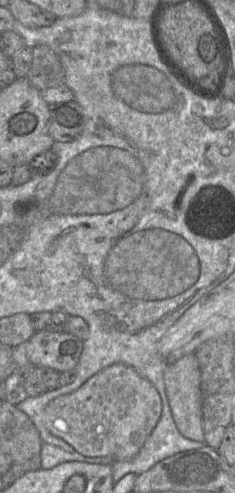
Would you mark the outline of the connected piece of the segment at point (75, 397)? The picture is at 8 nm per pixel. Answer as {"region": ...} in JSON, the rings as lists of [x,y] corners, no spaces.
{"region":[[[114,363],[94,374],[76,391],[51,400],[44,411],[44,423],[54,436],[66,441],[76,452],[87,457],[111,456],[119,461],[137,455],[161,413],[162,401],[155,386],[132,367]]]}

